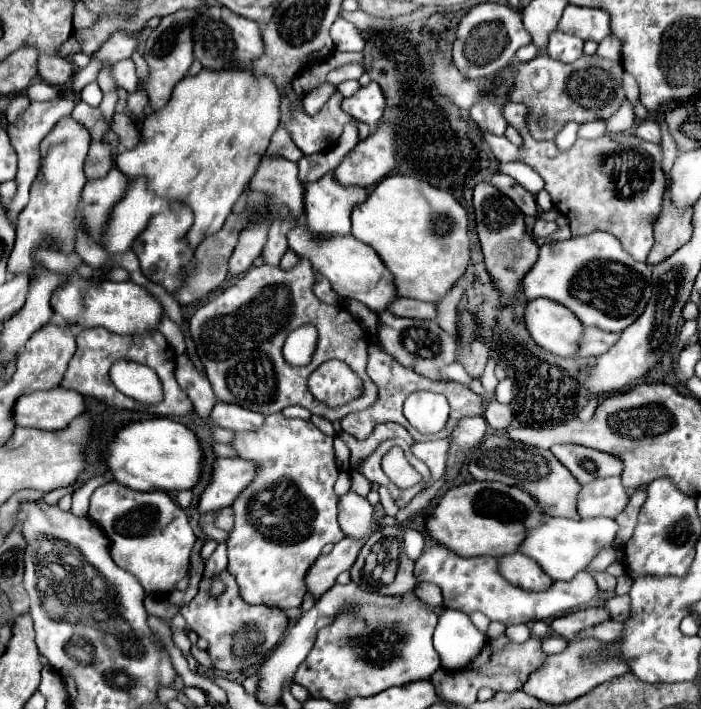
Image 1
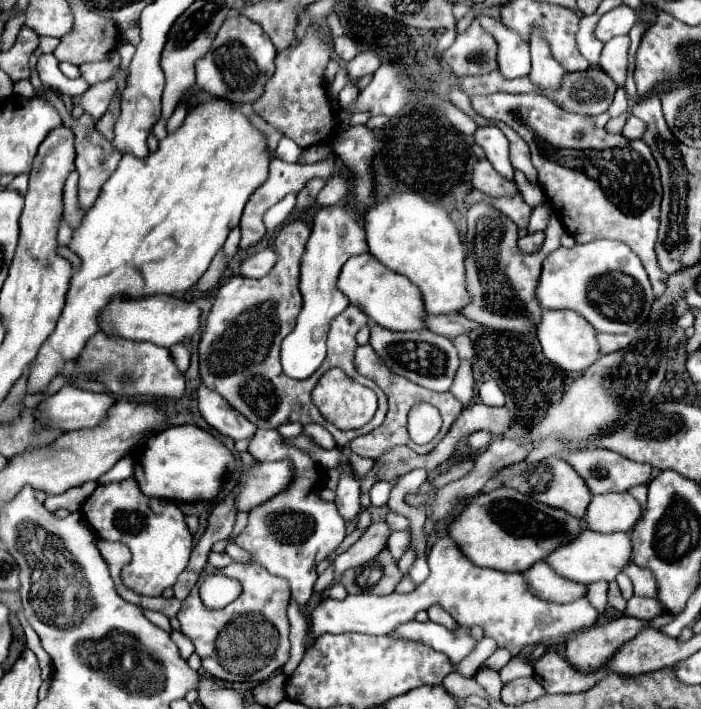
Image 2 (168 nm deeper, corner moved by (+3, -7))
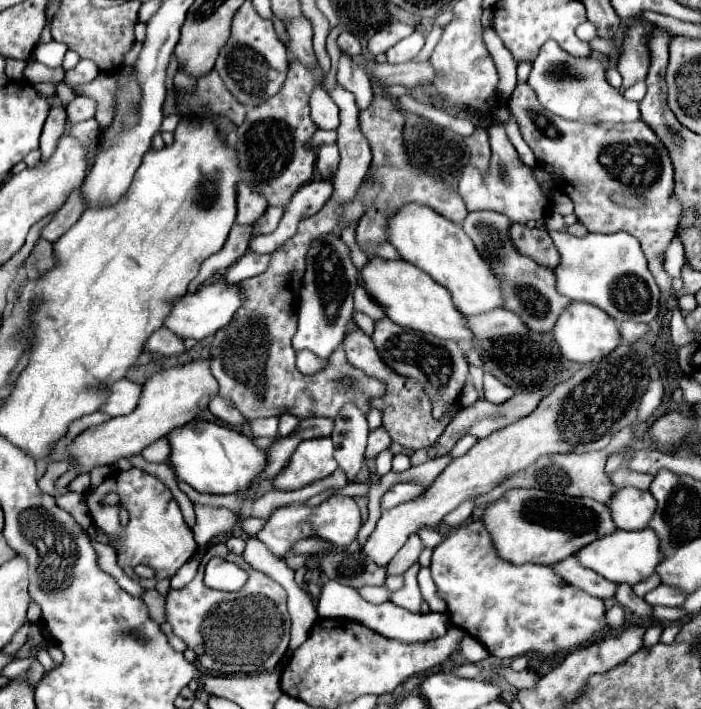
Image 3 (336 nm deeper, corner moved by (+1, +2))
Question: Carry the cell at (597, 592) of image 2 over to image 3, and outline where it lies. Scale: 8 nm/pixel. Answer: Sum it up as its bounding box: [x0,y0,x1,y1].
[606,606,624,630]

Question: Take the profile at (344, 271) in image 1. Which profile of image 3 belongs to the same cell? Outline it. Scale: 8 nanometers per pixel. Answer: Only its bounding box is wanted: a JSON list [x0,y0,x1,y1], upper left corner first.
[360,258,476,342]

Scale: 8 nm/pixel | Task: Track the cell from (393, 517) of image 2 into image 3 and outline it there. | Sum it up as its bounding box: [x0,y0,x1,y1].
[418,528,442,548]

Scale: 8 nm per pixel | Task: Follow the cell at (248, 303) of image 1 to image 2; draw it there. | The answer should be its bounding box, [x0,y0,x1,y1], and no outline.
[198,221,388,445]

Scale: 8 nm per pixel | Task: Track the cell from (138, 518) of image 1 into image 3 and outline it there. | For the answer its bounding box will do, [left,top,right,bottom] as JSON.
[86,468,198,588]

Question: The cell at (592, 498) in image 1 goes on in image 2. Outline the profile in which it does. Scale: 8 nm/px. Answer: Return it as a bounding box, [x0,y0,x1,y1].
[586,493,640,533]

